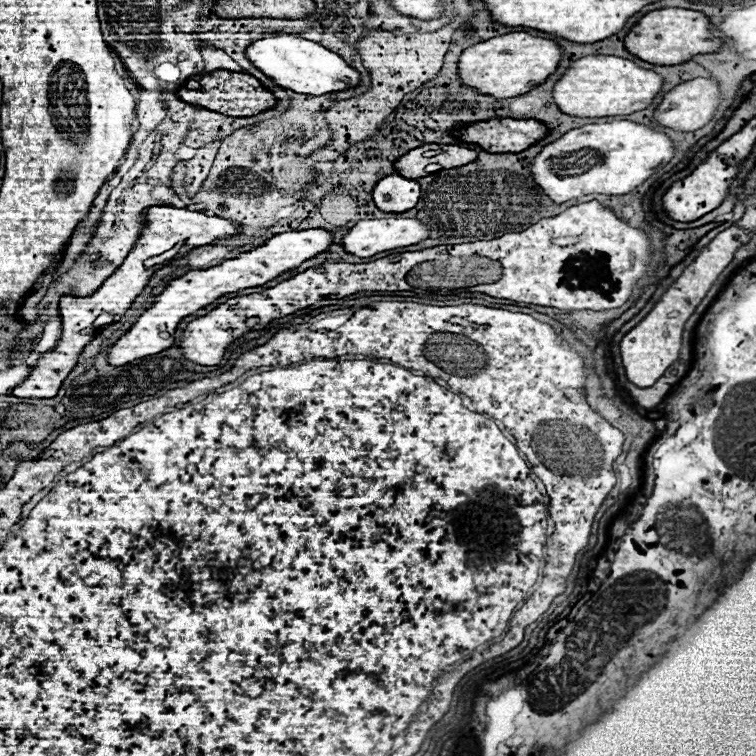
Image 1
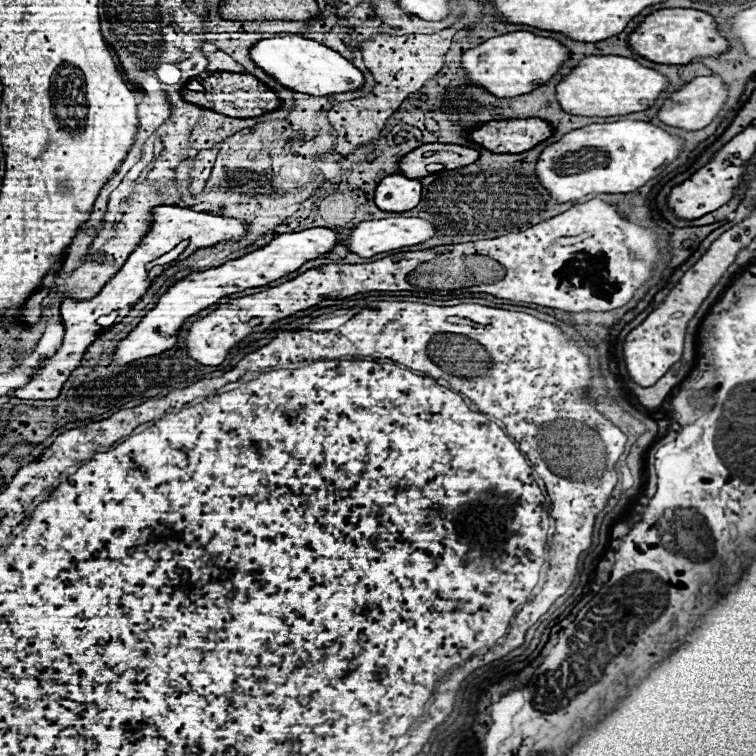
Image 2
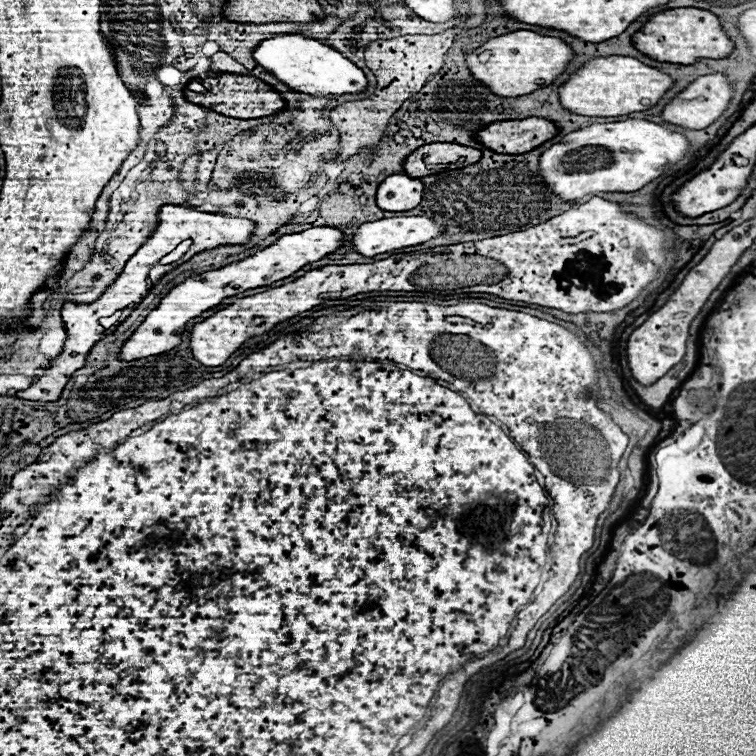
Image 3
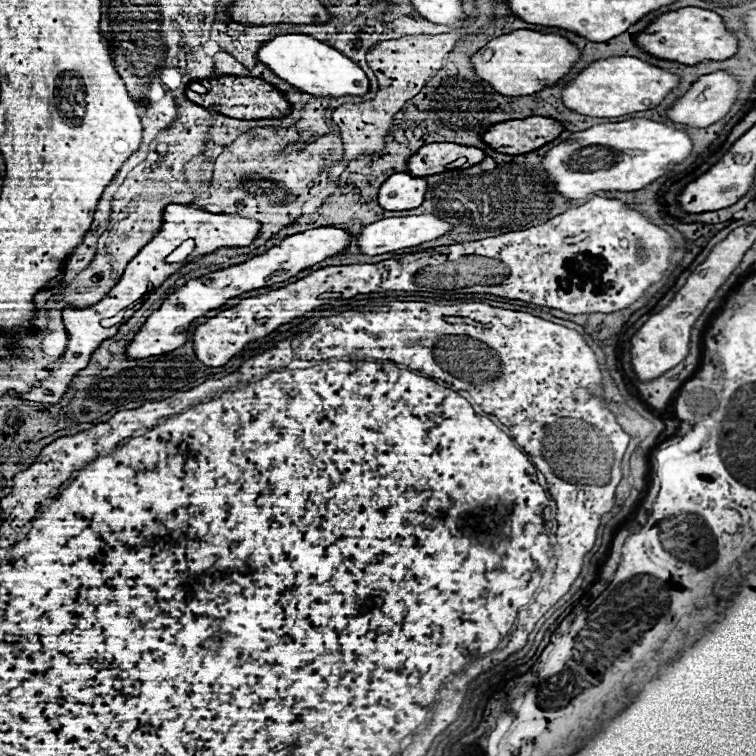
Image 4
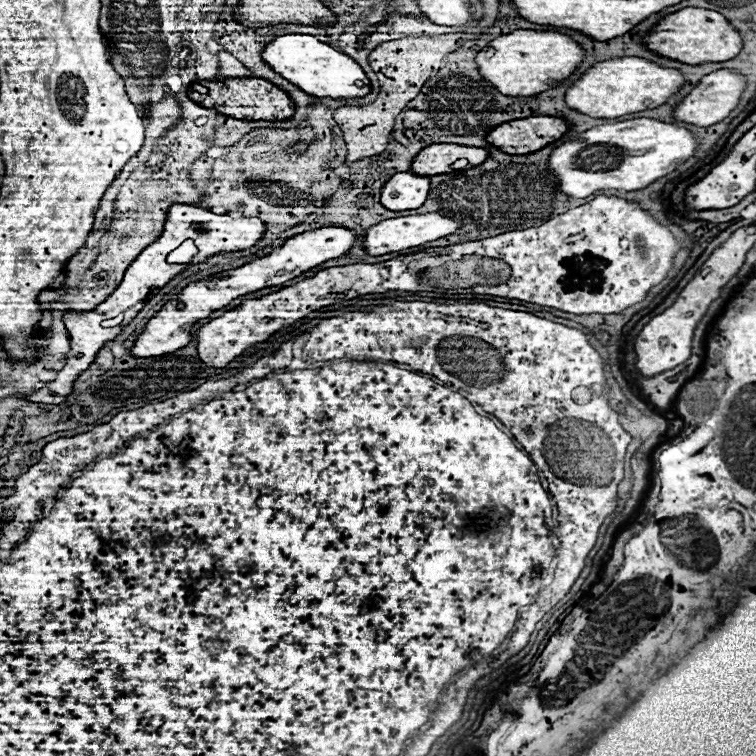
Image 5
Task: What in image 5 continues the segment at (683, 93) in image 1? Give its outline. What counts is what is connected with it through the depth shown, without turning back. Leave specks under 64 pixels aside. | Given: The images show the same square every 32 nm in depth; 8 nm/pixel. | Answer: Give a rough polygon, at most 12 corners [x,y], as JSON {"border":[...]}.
{"border":[[732,70],[706,74],[674,108],[694,126],[724,120],[744,92]]}

